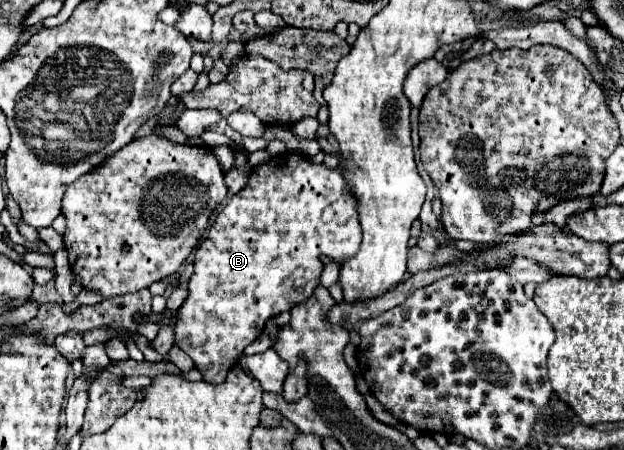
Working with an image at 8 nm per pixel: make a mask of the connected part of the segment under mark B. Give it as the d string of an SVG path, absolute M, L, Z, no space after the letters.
M286 151L252 169L246 187L230 197L210 227L206 241L194 251L194 273L188 281L188 297L178 311L176 345L192 357L208 383L224 381L246 345L262 333L268 319L290 311L314 293L320 285L324 259L344 263L358 253L362 231L356 209L358 199L346 189L338 167L330 169L324 163L312 163L302 153Z

